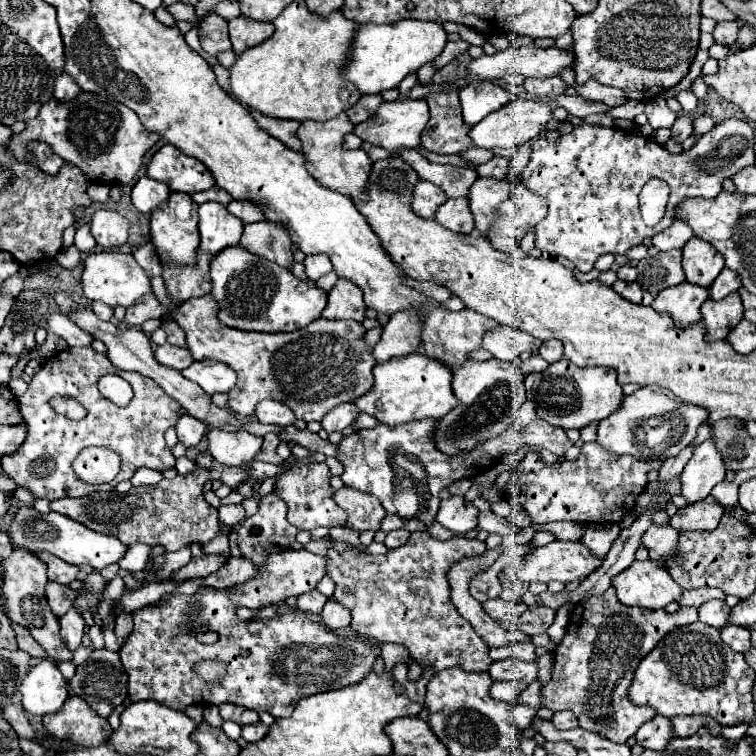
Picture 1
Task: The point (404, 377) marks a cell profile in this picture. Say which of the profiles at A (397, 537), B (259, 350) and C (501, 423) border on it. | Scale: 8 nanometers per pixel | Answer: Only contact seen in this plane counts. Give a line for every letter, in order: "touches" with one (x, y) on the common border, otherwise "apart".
A: apart
B: touches (372, 384)
C: touches (455, 398)

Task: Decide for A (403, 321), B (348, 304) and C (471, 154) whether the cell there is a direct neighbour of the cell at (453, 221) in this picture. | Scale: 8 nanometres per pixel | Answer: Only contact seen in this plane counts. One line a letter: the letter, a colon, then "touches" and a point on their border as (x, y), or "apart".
A: apart
B: apart
C: apart

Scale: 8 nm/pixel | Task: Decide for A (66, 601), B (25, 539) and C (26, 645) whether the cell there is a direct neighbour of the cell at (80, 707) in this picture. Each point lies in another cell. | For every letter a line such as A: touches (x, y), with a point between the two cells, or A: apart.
A: apart
B: apart
C: apart

